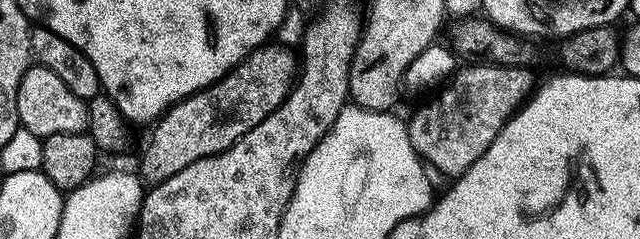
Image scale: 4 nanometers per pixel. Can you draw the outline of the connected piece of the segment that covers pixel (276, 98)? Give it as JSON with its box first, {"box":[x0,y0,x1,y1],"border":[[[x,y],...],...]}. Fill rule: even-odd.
{"box":[142,45,296,186],"border":[[[274,45],[254,50],[224,80],[176,104],[158,119],[153,127],[154,135],[142,154],[143,183],[159,186],[164,180],[172,180],[176,172],[184,172],[184,168],[196,164],[196,160],[208,160],[208,156],[228,152],[228,148],[248,136],[252,128],[260,128],[290,98],[296,81],[296,54],[294,62],[292,51]]]}

